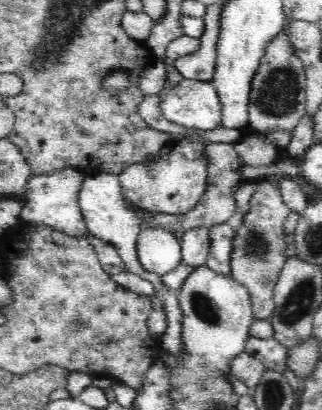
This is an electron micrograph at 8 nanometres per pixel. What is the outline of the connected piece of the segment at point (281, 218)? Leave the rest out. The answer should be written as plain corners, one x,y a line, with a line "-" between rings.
261,176
255,183
257,188
249,200
250,210
244,214
242,226
234,232
231,276
248,289
253,318
266,320
273,313
273,288
287,261
284,223
291,209
286,206
278,185
270,177

